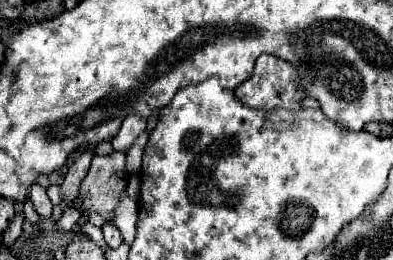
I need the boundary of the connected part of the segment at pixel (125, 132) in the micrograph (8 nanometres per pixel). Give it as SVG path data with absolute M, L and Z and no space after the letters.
M137 114L127 116L127 118L123 120L123 124L121 124L119 134L117 134L117 136L111 140L113 148L115 148L115 150L119 150L119 152L127 152L127 150L129 150L129 148L135 144L137 136L139 136L139 134L145 130L145 126L147 126L145 118L137 116Z

